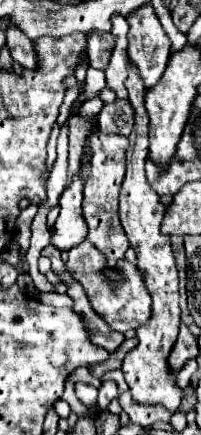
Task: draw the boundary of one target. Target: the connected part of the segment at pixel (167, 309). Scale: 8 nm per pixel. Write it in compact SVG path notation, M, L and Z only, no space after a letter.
M129 61L129 77L127 77L125 87L129 91L129 101L135 109L135 127L133 127L133 133L129 135L131 145L127 149L127 175L125 175L121 197L119 197L119 217L131 241L131 247L139 259L137 267L145 275L145 287L149 289L153 305L151 305L151 319L145 325L137 327L139 345L123 361L123 373L133 393L133 399L137 403L149 403L149 405L163 403L169 411L175 411L179 407L183 391L175 385L177 375L169 369L167 355L177 339L179 325L181 325L179 323L179 279L177 279L177 267L175 267L175 257L171 251L169 235L163 235L159 231L161 219L165 215L165 205L159 201L159 195L151 189L145 177L145 159L149 155L147 111L143 107L145 85L139 77L137 67L133 67L131 61Z

